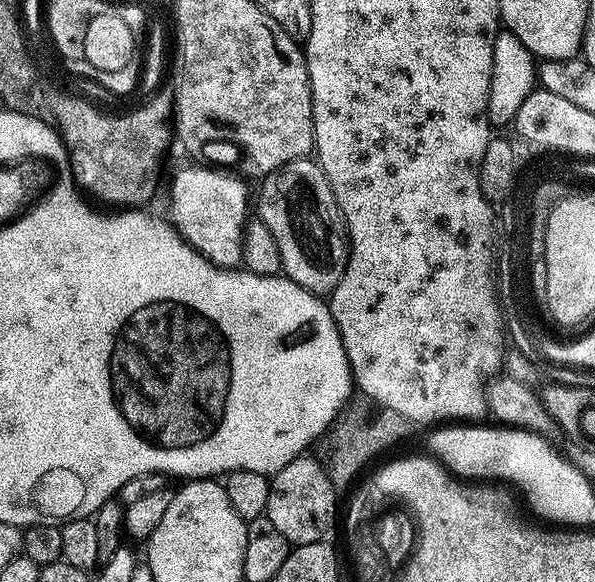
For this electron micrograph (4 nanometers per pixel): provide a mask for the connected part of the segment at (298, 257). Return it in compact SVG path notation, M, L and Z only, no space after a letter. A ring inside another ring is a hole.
M315 159L291 160L269 172L259 184L254 212L266 230L274 234L283 275L307 292L327 297L342 278L350 249L340 207L336 205L330 182L326 182L326 174Z

